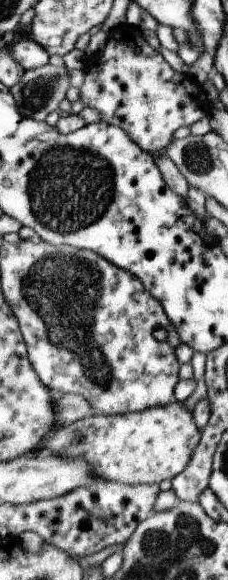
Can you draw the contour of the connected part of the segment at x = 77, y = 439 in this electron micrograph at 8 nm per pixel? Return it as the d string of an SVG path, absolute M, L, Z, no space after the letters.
M172 401L162 407L152 407L140 412L124 413L122 415L104 415L95 413L92 417L86 417L69 423L65 426L52 429L38 451L42 453L44 449L50 453L46 455L56 455L62 459L84 459L90 467L92 473L98 478L106 481L120 482L130 485L138 484L159 484L162 480L171 480L178 475L192 459L192 453L196 451L201 440L201 431L194 423L192 411L187 411L180 401Z

